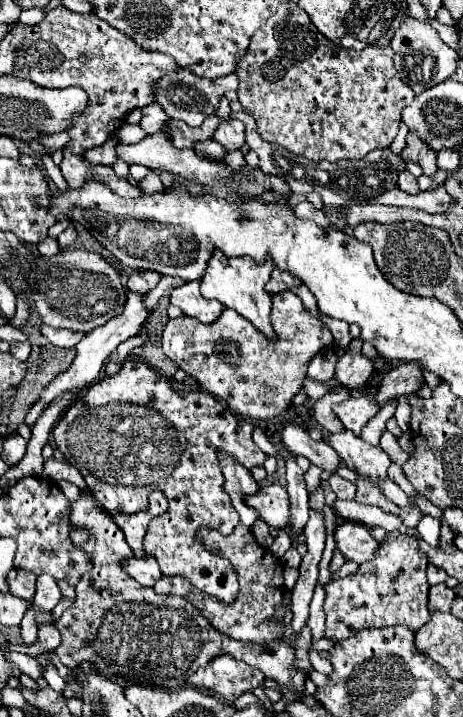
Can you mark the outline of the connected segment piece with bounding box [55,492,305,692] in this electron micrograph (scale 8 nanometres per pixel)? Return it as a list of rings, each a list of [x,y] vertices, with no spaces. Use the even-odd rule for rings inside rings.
[[[81,492],[81,498],[71,504],[69,508],[69,524],[71,524],[71,540],[75,546],[83,548],[93,556],[93,570],[89,570],[79,584],[75,586],[77,598],[71,610],[67,610],[61,620],[57,622],[57,630],[61,632],[61,646],[55,650],[59,660],[67,668],[79,668],[83,662],[93,664],[101,676],[111,680],[123,680],[123,682],[137,682],[153,688],[183,688],[189,676],[197,672],[197,668],[205,666],[213,656],[219,656],[219,652],[231,654],[235,660],[247,662],[249,666],[259,668],[267,678],[277,680],[283,686],[291,686],[295,692],[301,692],[305,688],[305,674],[295,666],[295,652],[289,648],[285,640],[275,640],[273,644],[253,644],[253,642],[241,642],[233,640],[225,634],[211,634],[203,630],[197,622],[207,622],[203,614],[189,604],[181,596],[159,596],[153,592],[153,588],[141,586],[131,576],[125,576],[121,572],[121,560],[133,556],[129,552],[129,546],[125,544],[125,534],[113,524],[109,514],[87,494]]]

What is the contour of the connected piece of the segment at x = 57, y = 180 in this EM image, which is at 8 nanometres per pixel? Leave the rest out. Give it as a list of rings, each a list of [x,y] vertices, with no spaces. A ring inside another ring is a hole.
[[[41,156],[41,159],[48,177],[55,183],[58,191],[65,191],[67,189],[67,182],[62,176],[59,166],[57,166],[49,156]]]

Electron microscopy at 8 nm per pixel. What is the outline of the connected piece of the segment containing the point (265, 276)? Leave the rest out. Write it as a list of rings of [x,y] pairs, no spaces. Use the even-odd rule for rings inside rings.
[[[215,252],[205,276],[201,278],[201,296],[203,298],[217,298],[223,306],[237,310],[243,318],[247,318],[257,330],[273,338],[273,328],[269,322],[269,312],[271,312],[271,294],[265,292],[265,284],[269,282],[273,272],[273,260],[265,258],[263,264],[257,264],[249,256],[239,256],[239,258],[227,258],[223,252]]]

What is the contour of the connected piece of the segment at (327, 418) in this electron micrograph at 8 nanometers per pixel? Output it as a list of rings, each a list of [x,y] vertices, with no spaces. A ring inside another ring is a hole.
[[[333,390],[329,394],[325,394],[323,398],[319,398],[313,406],[313,416],[315,420],[327,430],[327,432],[341,432],[341,424],[337,420],[337,416],[333,416],[333,404],[339,404],[345,398],[345,394],[341,390]]]

